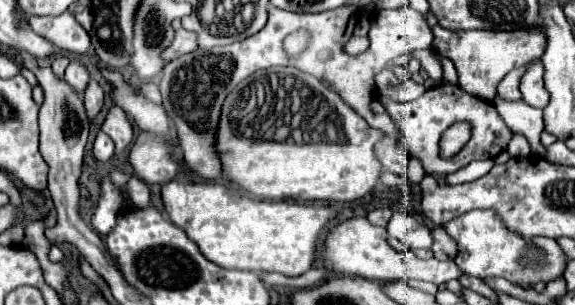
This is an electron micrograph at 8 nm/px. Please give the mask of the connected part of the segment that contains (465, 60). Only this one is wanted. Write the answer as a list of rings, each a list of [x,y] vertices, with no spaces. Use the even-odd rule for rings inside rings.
[[[538,22],[538,30],[516,30],[516,32],[494,32],[494,30],[446,30],[446,42],[436,44],[438,50],[444,46],[440,56],[450,58],[458,70],[458,84],[464,92],[478,96],[482,100],[494,100],[496,86],[500,80],[514,68],[528,64],[544,54],[546,36],[542,24]]]

